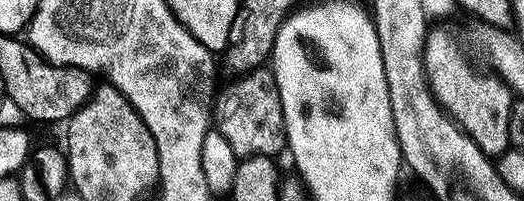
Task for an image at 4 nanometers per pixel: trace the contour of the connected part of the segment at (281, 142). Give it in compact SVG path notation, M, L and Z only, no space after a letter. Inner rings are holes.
M256 68L246 75L240 76L236 85L227 89L227 94L218 98L213 110L213 125L233 147L240 157L278 158L279 152L287 149L287 128L285 127L285 111L279 94L279 84L270 68Z

